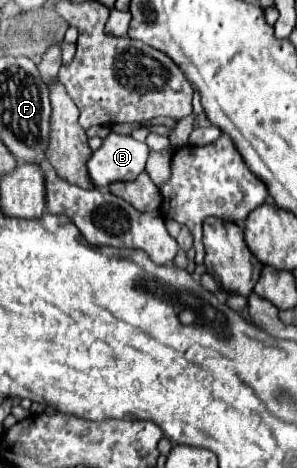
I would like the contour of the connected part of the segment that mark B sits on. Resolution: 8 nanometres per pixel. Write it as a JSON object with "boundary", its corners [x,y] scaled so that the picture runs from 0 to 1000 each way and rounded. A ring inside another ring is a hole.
{"boundary":[[[374,282],[347,299],[347,312],[300,338],[300,376],[327,402],[367,397],[394,385],[461,380],[488,368],[502,325],[508,321],[488,303],[461,303],[434,286]]]}

